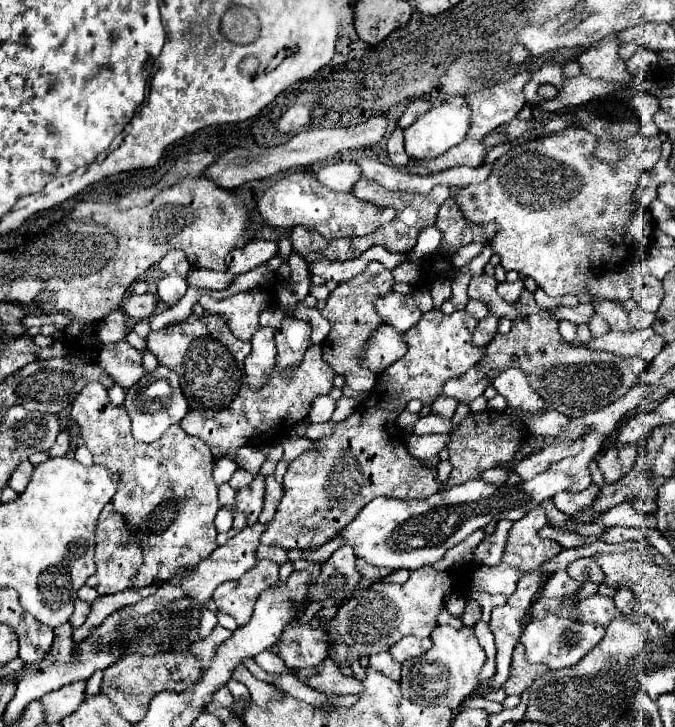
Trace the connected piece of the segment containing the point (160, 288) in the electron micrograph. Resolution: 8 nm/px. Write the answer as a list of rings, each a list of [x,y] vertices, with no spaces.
[[[165,275],[159,283],[157,283],[157,295],[159,295],[159,299],[165,303],[165,305],[169,305],[169,307],[173,307],[183,295],[185,295],[185,291],[187,291],[187,281],[183,279],[183,277],[179,277],[179,275]]]

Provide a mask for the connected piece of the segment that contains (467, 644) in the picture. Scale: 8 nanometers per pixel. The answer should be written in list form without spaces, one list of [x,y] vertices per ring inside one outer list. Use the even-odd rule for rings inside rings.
[[[437,625],[431,633],[433,647],[403,663],[401,673],[401,691],[409,701],[415,701],[417,705],[439,705],[457,709],[479,685],[479,671],[485,663],[485,651],[479,645],[473,627],[461,627],[453,629],[449,625]]]

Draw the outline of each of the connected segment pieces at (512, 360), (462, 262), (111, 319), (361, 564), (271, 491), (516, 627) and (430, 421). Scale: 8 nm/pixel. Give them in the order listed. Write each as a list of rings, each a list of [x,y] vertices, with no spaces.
[[[527,289],[521,291],[513,307],[519,313],[513,321],[511,331],[507,335],[497,335],[487,347],[485,357],[465,375],[447,381],[441,395],[471,403],[475,397],[483,395],[483,391],[491,385],[491,377],[495,377],[495,373],[517,367],[527,373],[531,387],[539,393],[539,397],[553,405],[553,409],[567,417],[581,417],[623,397],[647,369],[647,363],[639,357],[617,357],[607,351],[591,351],[583,345],[567,345],[559,335],[559,321],[553,311],[539,309],[533,293],[529,293]]]
[[[473,243],[462,247],[452,255],[452,264],[456,269],[467,265],[474,257],[476,257],[485,247],[485,244]]]
[[[121,309],[107,315],[105,325],[97,333],[101,343],[117,343],[117,341],[125,339],[125,335],[127,335],[127,317],[123,315]]]
[[[357,559],[357,561],[355,561],[355,567],[357,567],[357,571],[359,571],[359,575],[361,575],[363,579],[381,579],[381,577],[387,577],[387,575],[391,573],[391,569],[369,565],[369,563],[365,563],[363,559]]]
[[[273,475],[265,479],[265,501],[263,501],[263,513],[259,515],[259,523],[269,523],[275,517],[275,509],[283,497],[283,487],[275,481]]]
[[[531,571],[531,573],[525,573],[517,585],[517,591],[509,597],[509,601],[503,605],[503,607],[495,607],[493,613],[491,613],[491,631],[495,635],[495,645],[497,645],[497,673],[493,675],[489,687],[491,689],[499,689],[507,677],[509,677],[509,671],[511,671],[511,655],[513,655],[513,649],[521,637],[521,631],[523,631],[523,623],[525,623],[525,617],[527,617],[527,611],[531,609],[533,601],[537,599],[537,593],[541,591],[543,587],[543,575],[539,571]]]
[[[429,413],[421,417],[413,429],[415,435],[429,435],[429,433],[451,433],[451,419],[445,419],[441,415]]]

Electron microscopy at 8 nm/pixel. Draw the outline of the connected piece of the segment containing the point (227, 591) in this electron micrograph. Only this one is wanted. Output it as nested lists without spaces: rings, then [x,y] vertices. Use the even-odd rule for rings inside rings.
[[[259,561],[237,581],[225,581],[215,589],[213,599],[221,613],[231,615],[237,625],[247,625],[259,593],[279,581],[279,565],[275,561]]]

